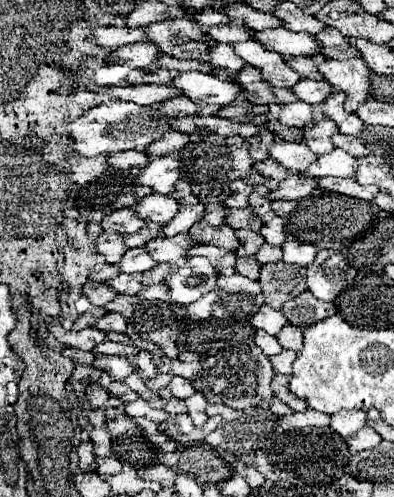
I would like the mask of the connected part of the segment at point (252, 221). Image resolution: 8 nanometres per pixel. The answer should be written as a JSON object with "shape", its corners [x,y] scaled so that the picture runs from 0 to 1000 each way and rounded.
{"shape":[[[622,416],[622,421],[586,421],[576,441],[571,441],[576,453],[586,453],[591,461],[637,461],[637,465],[657,465],[662,461],[662,437],[642,429],[637,416]]]}

